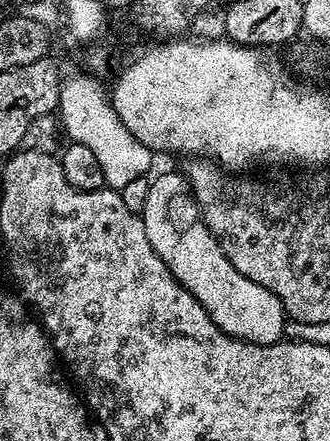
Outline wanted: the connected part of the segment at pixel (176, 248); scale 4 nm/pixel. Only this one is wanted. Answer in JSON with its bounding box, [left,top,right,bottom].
[141,172,285,345]

